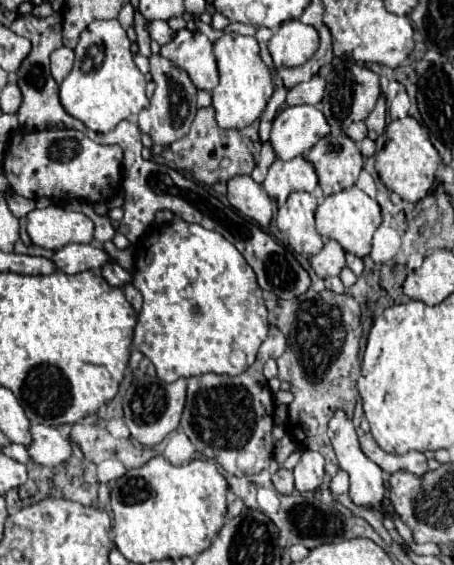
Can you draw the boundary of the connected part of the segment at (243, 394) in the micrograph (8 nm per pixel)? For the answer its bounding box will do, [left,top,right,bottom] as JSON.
[182,327,286,475]

